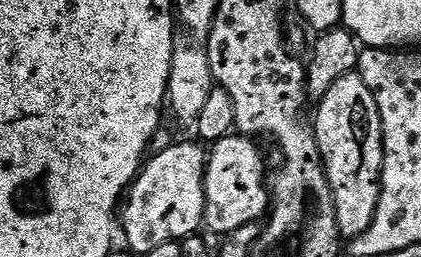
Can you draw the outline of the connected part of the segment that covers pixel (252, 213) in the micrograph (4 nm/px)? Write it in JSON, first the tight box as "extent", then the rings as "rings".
{"extent":[205,135,272,235],"rings":[[[241,135],[221,137],[213,142],[206,163],[205,228],[227,235],[267,216],[272,205],[272,193],[268,181],[266,185],[266,161],[258,145],[257,140]]]}

